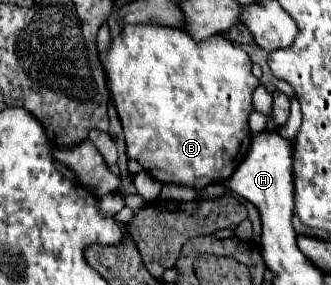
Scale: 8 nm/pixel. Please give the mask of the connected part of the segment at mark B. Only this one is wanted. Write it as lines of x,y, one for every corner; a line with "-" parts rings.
127,24
111,38
103,66
109,76
113,104
123,122
127,154
145,166
155,180
201,190
209,184
225,182
249,152
251,136
247,118
253,110
251,96
259,86
259,80
251,74
251,58
247,52
221,34
197,42
189,32
179,28

